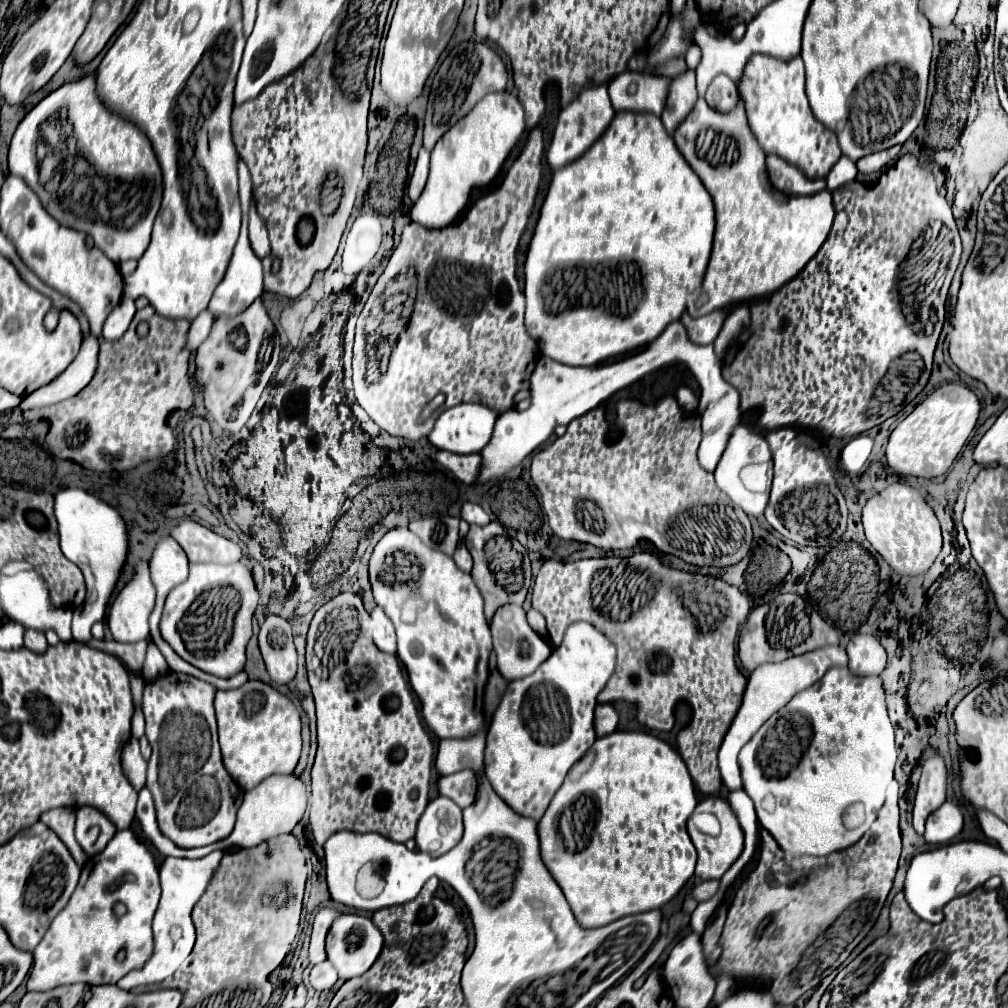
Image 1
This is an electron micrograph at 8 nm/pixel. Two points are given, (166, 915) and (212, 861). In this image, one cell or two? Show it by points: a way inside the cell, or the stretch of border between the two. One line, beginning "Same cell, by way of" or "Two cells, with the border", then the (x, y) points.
Same cell, by way of (189, 889)

